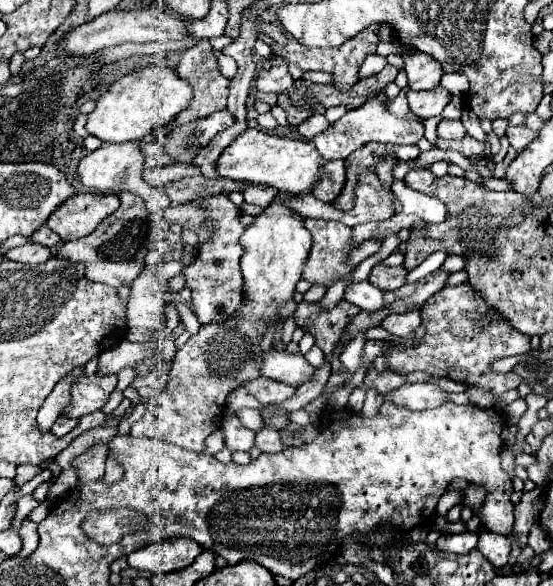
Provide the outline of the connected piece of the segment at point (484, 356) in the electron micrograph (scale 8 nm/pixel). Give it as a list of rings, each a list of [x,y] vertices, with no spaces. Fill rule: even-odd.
[[[468,282],[458,284],[458,286],[446,286],[444,290],[436,292],[432,298],[428,298],[422,306],[422,324],[426,326],[426,334],[420,340],[418,346],[414,348],[388,348],[384,350],[384,358],[386,358],[386,368],[398,372],[398,374],[410,374],[414,370],[432,374],[432,376],[444,376],[468,386],[482,386],[492,390],[496,396],[502,396],[506,390],[510,388],[518,388],[518,384],[522,382],[522,378],[514,378],[514,374],[498,374],[492,370],[492,362],[498,358],[506,358],[506,356],[516,356],[516,354],[524,354],[530,350],[530,336],[520,334],[518,330],[514,330],[484,298],[482,294]]]

